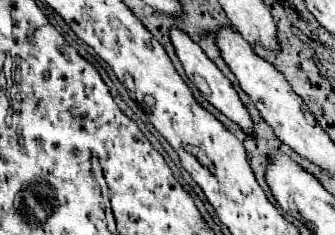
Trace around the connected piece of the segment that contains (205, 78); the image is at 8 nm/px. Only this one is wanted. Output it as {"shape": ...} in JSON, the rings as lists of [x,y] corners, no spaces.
{"shape":[[[172,28],[170,32],[172,32],[172,44],[174,44],[174,48],[176,48],[176,54],[178,54],[182,66],[184,66],[184,72],[186,72],[186,76],[190,78],[190,82],[200,90],[200,94],[204,96],[204,100],[208,100],[208,102],[210,102],[216,110],[220,110],[228,120],[232,120],[234,124],[238,124],[244,134],[252,136],[252,134],[254,134],[252,118],[250,118],[246,106],[242,104],[240,96],[238,96],[236,90],[232,88],[230,80],[216,68],[216,64],[214,64],[212,60],[208,60],[208,56],[204,56],[204,52],[200,52],[200,46],[198,46],[194,40],[188,40],[188,36],[184,36],[182,30]]]}

